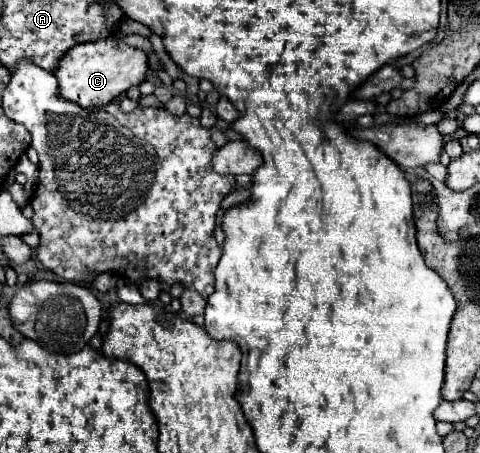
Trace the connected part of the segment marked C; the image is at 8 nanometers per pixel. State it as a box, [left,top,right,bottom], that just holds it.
[55,42,149,108]

